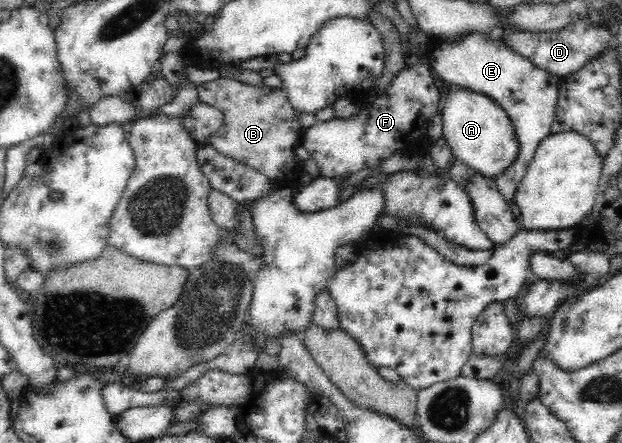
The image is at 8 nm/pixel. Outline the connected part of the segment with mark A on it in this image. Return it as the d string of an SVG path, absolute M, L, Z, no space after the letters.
M451 87L441 108L444 138L454 158L462 160L475 174L494 179L518 156L519 142L507 112L479 91Z

